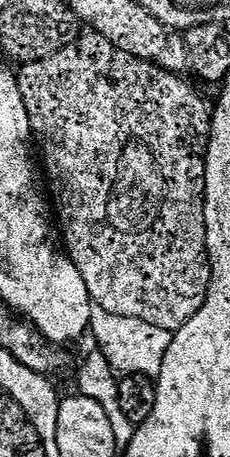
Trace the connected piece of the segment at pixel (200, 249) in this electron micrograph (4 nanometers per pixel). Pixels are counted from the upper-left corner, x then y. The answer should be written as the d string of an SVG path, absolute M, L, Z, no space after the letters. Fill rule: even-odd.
M85 34L80 37L76 44L67 46L63 50L59 50L55 54L51 54L51 58L41 60L39 62L31 62L30 64L22 64L19 68L17 77L17 85L21 91L27 112L30 114L31 126L33 127L33 135L36 143L41 143L41 154L39 156L45 159L45 172L49 175L49 184L53 187L53 196L51 194L52 203L55 205L55 216L61 219L61 228L59 224L59 232L65 235L64 251L72 260L75 267L79 270L79 274L83 274L83 282L87 282L87 290L89 291L90 301L97 308L103 308L113 314L120 316L130 316L131 318L139 318L143 322L151 322L153 326L159 326L163 330L174 333L178 332L187 322L191 322L191 318L195 318L195 314L199 310L199 306L203 306L205 295L209 293L209 283L213 280L213 268L209 264L209 251L205 245L205 154L209 150L209 132L213 129L213 117L211 115L210 105L205 105L205 100L188 84L187 81L176 72L169 72L166 68L161 68L157 64L153 64L150 60L144 60L138 56L127 54L123 50L119 50L111 42L107 42L107 38L96 34Z

